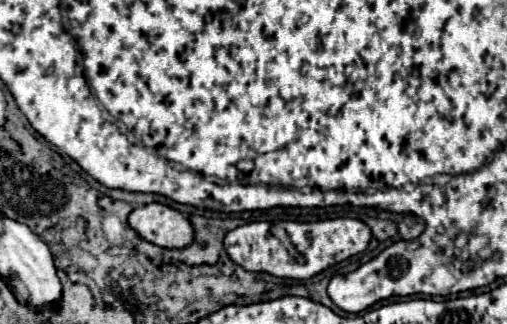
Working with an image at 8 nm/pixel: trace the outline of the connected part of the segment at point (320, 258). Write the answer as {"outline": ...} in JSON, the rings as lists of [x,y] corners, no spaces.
{"outline":[[[352,218],[325,219],[320,222],[286,221],[282,224],[286,234],[284,238],[278,238],[272,232],[270,222],[250,222],[230,230],[224,238],[224,248],[232,262],[248,272],[268,272],[280,278],[306,280],[328,266],[364,252],[372,238],[370,228],[364,222]]]}

